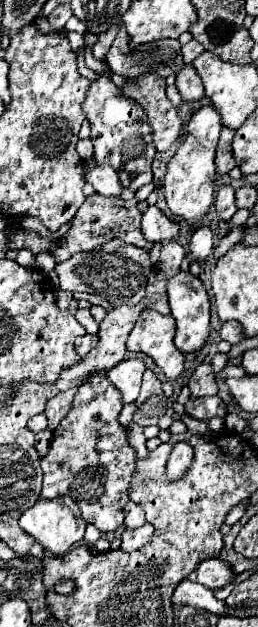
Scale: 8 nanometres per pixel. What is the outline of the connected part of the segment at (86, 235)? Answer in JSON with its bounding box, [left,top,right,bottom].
[50,195,152,263]

